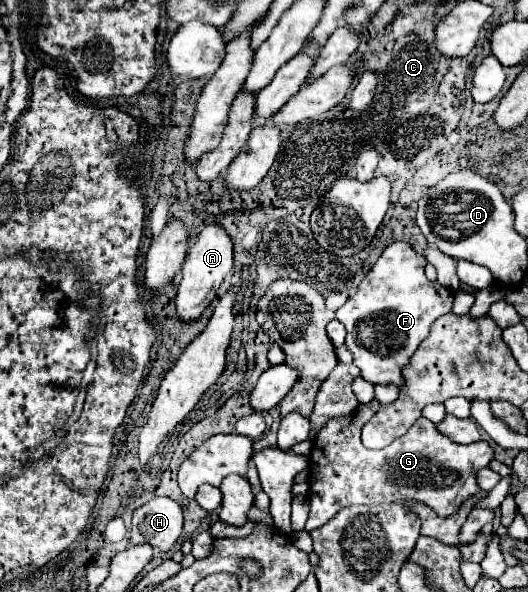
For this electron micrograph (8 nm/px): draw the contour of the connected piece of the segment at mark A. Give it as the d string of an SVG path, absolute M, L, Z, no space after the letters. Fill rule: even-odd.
M207 225L197 239L191 243L191 249L185 257L183 263L183 277L177 287L177 297L175 297L175 307L177 307L177 317L185 323L191 325L199 321L203 311L209 307L209 303L217 297L217 291L225 277L233 271L233 243L229 235L217 227L217 225Z

